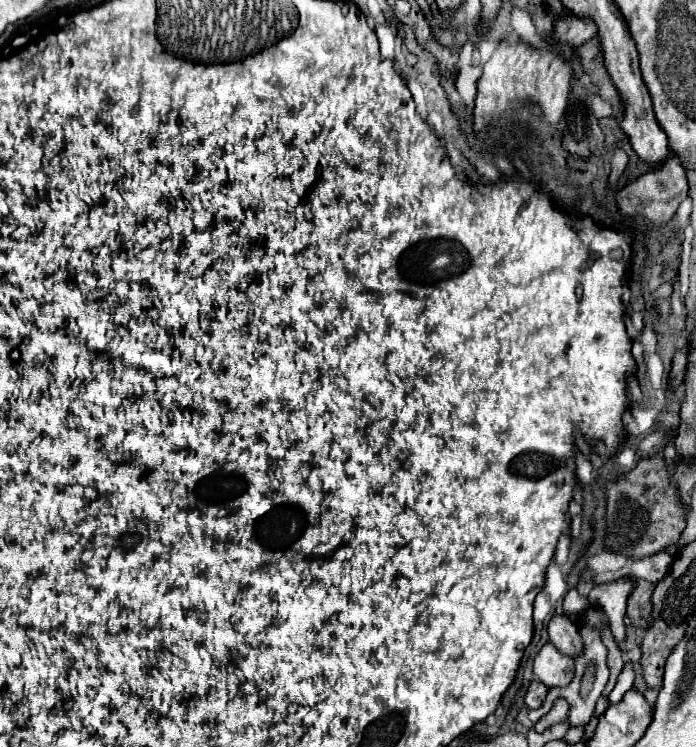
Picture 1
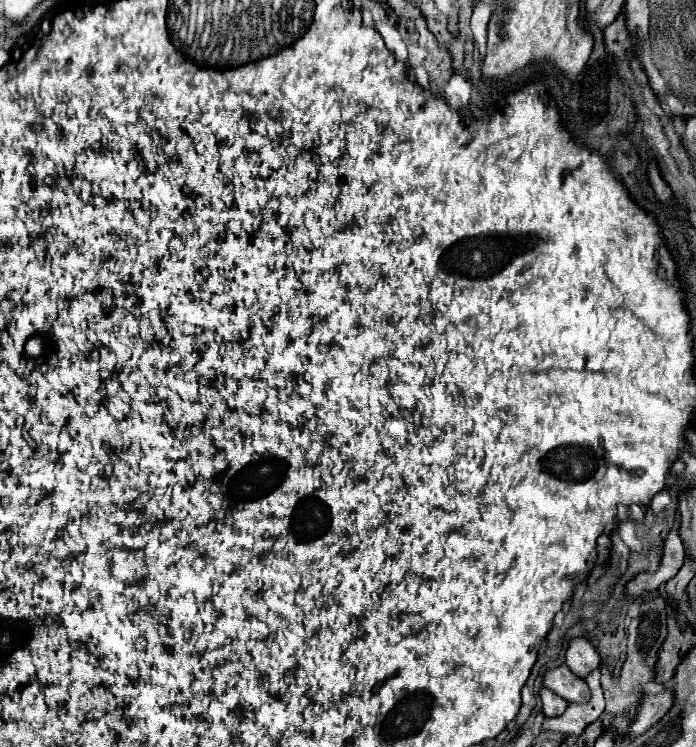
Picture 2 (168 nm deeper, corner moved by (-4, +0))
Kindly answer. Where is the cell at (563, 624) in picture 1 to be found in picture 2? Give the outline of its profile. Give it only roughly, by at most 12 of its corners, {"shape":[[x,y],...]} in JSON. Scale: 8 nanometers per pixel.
{"shape":[[571,640],[565,664],[587,678],[601,658],[589,640]]}

